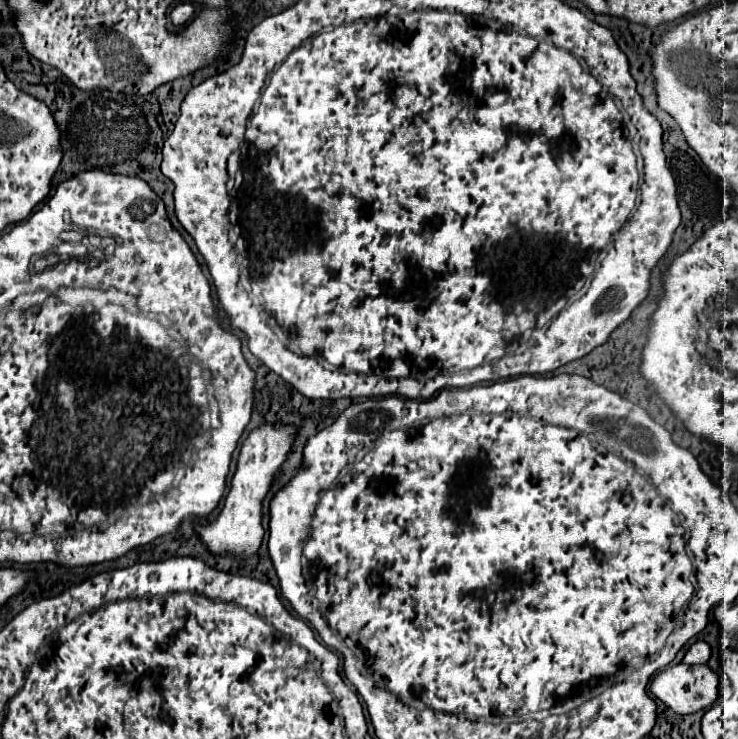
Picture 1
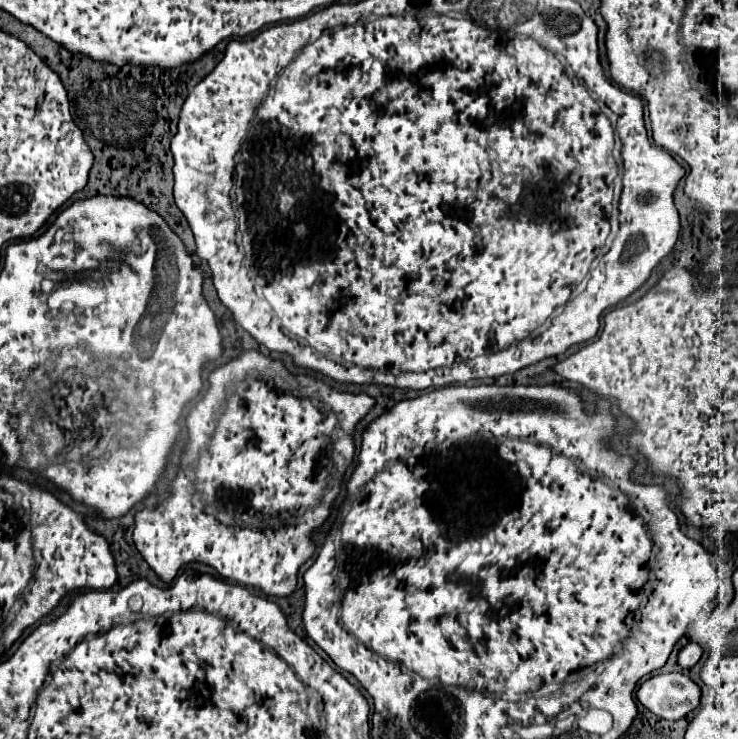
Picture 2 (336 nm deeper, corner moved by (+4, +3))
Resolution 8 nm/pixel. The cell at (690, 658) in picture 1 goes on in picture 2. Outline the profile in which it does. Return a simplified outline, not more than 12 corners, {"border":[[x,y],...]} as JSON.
{"border":[[687,643],[679,649],[679,665],[693,667],[701,659],[701,647]]}

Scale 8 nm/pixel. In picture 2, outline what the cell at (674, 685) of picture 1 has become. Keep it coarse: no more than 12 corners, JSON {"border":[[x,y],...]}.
{"border":[[685,673],[647,679],[637,699],[661,719],[699,707],[701,689]]}

